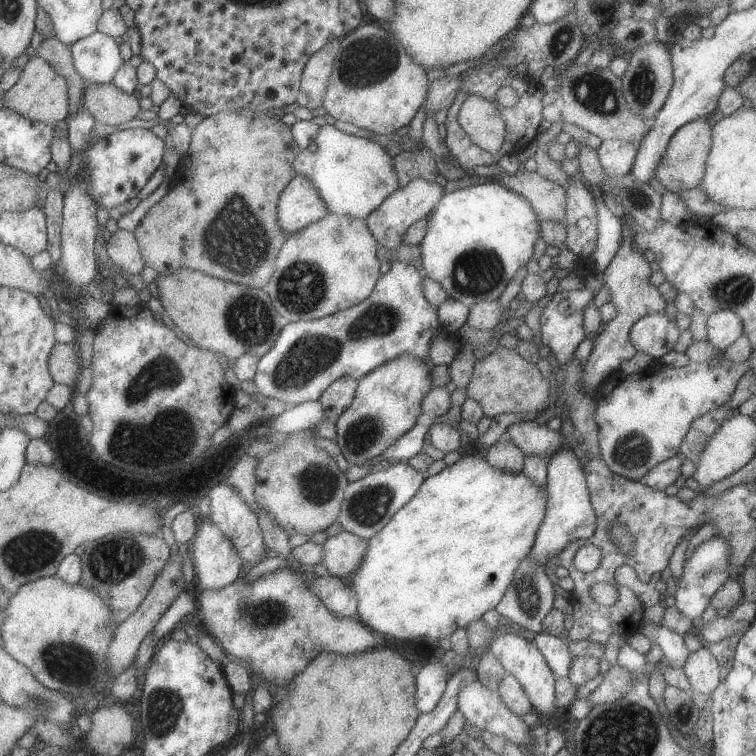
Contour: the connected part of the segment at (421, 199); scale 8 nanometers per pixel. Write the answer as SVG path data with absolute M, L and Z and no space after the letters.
M413 178L403 188L397 187L375 210L371 210L364 218L369 232L373 235L377 244L388 248L393 253L402 245L403 234L418 218L426 217L434 206L439 202L442 195L442 187L437 183L425 182L420 178Z

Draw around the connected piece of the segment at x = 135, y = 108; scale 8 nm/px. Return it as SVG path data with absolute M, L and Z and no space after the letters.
M86 83L82 105L96 122L118 126L136 118L146 102L137 94L127 94L119 90L113 83Z

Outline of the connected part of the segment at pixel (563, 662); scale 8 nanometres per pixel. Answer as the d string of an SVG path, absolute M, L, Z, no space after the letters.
M541 632L534 636L532 642L541 652L547 668L551 670L555 679L567 677L572 658L564 636Z

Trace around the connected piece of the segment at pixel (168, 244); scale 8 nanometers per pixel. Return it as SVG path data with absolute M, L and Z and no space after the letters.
M233 110L231 112L221 111L211 116L206 116L192 130L190 130L190 142L188 151L181 157L181 166L179 166L179 178L173 184L173 188L169 188L167 193L157 202L153 204L143 218L134 229L137 246L143 258L145 266L149 266L158 274L165 275L175 272L179 268L187 268L193 271L199 271L213 278L227 280L229 282L241 282L241 286L249 286L249 288L261 288L267 284L267 280L271 278L271 270L273 270L273 262L275 256L279 252L281 245L285 242L287 234L283 232L281 226L275 224L275 204L281 196L281 192L287 183L295 176L291 164L295 160L299 152L299 146L295 144L291 134L291 128L281 120L275 120L273 116L265 113L251 112L249 110Z

